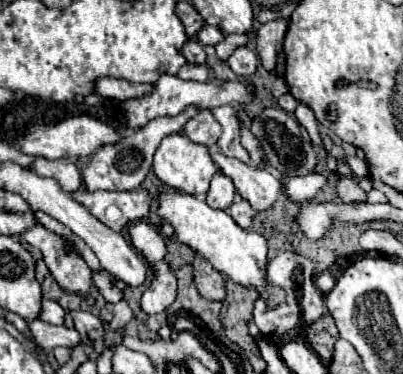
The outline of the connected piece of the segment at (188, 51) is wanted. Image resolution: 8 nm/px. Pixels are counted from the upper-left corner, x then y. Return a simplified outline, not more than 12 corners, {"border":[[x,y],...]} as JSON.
{"border":[[193,38],[183,46],[189,64],[205,64],[205,50]]}

